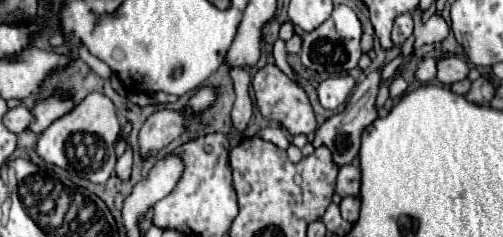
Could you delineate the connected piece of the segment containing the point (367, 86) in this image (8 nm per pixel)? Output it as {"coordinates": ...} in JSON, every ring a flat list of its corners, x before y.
{"coordinates":[[374,70,370,72,362,82,356,84,354,88,354,94,350,98,350,102,346,104,346,108,338,114,334,114,332,118,328,118,318,130,316,130,316,136,312,140,312,144,318,148,318,146,326,146,330,152,332,152,332,160,338,164,338,166,344,166,344,164,352,164,352,160,358,156,358,150,360,150,360,134,362,130,374,122,378,118,378,110,376,110,376,94,378,94,378,86,380,86,380,70]]}

